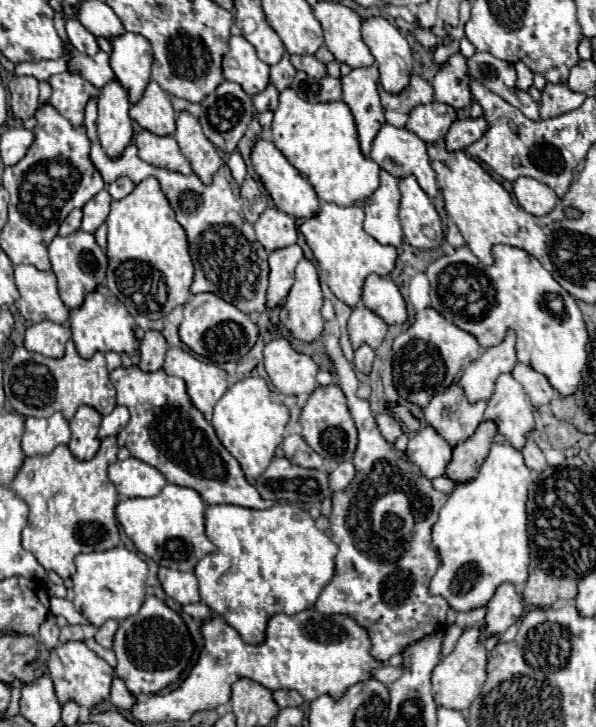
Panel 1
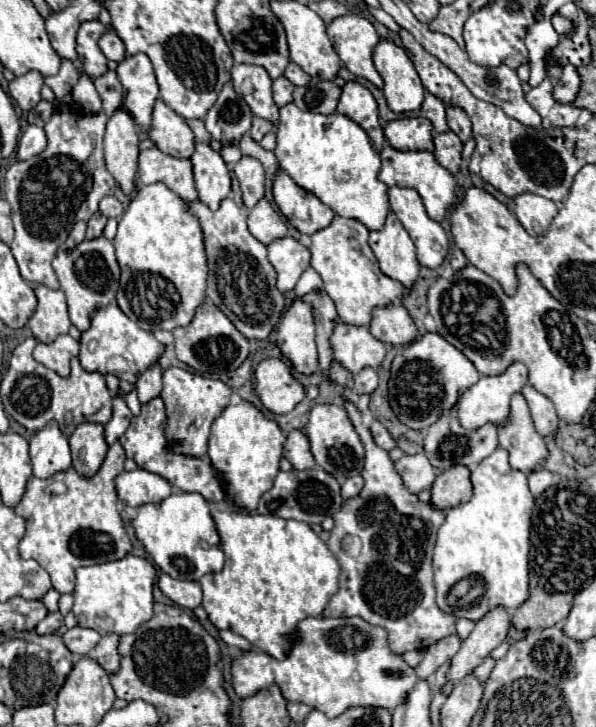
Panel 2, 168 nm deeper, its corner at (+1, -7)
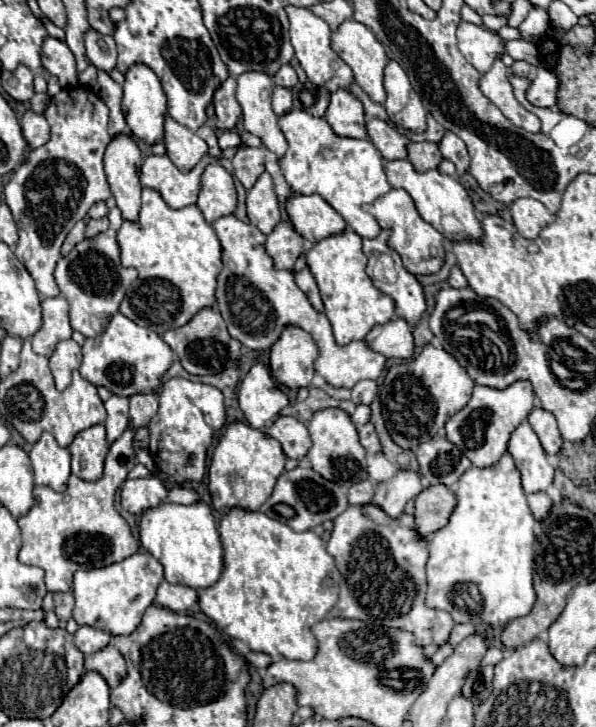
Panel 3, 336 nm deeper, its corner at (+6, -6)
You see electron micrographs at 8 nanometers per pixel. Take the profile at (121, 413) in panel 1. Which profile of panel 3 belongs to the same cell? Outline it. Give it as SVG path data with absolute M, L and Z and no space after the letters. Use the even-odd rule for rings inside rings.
M112 395L104 405L106 405L106 411L108 411L108 417L106 417L106 423L104 423L106 425L106 437L108 437L108 443L114 443L130 423L128 399Z

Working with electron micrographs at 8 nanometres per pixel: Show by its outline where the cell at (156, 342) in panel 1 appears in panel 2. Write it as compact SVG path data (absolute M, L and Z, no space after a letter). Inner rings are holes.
M153 362L141 376L139 376L139 380L137 380L137 396L139 396L139 400L141 400L141 404L145 404L145 402L149 402L151 398L155 398L155 396L159 396L161 394L161 374L163 374L163 370L161 370L161 366L159 366L159 362Z

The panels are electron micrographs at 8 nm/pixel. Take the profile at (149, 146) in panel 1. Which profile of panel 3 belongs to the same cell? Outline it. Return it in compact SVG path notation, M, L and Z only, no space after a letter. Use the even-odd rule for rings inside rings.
M150 155L144 159L140 181L144 187L156 189L172 209L182 209L196 203L206 165L208 161L202 159L190 173L182 173L168 157Z

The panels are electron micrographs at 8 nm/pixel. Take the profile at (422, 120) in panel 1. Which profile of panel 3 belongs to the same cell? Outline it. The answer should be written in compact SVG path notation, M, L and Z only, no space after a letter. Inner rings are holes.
M372 119L366 123L366 131L370 141L376 145L376 149L382 153L386 161L396 161L406 157L408 139L402 137L392 123L386 123L382 119Z

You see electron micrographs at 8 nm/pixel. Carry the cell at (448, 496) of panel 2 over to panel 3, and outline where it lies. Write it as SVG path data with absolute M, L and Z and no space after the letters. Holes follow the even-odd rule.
M432 485L426 487L416 497L416 511L414 511L414 523L416 533L422 539L428 539L432 533L440 531L446 523L456 505L456 497L446 485Z

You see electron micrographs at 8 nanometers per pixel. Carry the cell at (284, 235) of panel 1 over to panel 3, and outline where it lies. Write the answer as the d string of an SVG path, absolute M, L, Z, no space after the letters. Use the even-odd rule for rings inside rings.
M264 171L254 183L254 187L248 191L246 207L248 207L250 223L256 225L264 235L268 235L274 229L274 225L278 225L280 205L274 193L274 183L270 173Z

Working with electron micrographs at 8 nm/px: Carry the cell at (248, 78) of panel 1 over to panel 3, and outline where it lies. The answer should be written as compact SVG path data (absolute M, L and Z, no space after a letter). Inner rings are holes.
M260 71L242 73L238 77L238 103L242 107L244 129L258 135L266 149L274 151L278 159L284 157L288 143L278 127L278 117L272 111L270 95L274 91L274 81L270 75Z

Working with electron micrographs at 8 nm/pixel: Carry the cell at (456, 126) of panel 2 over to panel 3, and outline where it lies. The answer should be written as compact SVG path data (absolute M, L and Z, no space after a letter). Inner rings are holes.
M446 131L444 139L440 141L440 153L442 153L442 157L450 159L456 165L458 177L462 177L462 175L468 173L468 169L470 169L470 155L466 151L464 141L458 135Z

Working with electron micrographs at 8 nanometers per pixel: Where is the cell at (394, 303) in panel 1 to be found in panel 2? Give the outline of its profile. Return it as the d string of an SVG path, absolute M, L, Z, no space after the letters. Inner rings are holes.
M401 302L373 308L369 332L391 346L413 342L417 336L417 328Z

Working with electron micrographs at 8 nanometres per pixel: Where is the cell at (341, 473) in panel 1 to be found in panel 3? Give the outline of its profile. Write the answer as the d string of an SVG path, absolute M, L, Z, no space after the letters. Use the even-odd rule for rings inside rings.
M362 481L362 483L352 485L348 491L350 505L368 505L374 497L374 489L376 489L376 485L372 481Z

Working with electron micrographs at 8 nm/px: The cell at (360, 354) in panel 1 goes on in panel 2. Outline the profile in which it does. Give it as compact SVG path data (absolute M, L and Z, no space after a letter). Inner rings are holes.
M363 368L359 374L355 374L355 390L357 394L371 394L377 388L377 372L373 368Z

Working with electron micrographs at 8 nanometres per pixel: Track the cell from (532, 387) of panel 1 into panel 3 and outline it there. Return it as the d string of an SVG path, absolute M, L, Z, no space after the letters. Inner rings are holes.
M534 409L534 413L530 413L528 417L534 433L538 435L544 451L548 455L558 455L562 449L562 437L558 431L558 425L554 421L552 413L546 413L544 409Z

